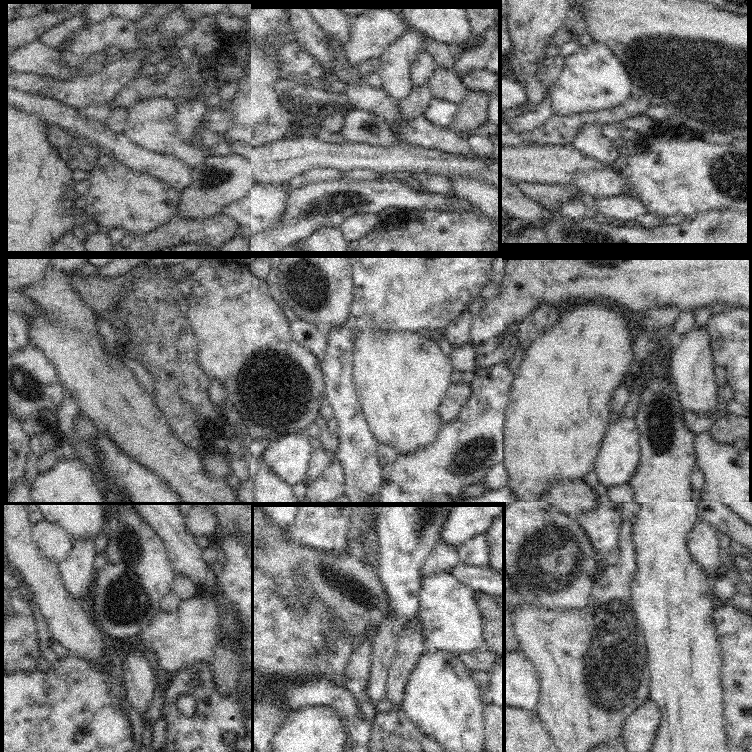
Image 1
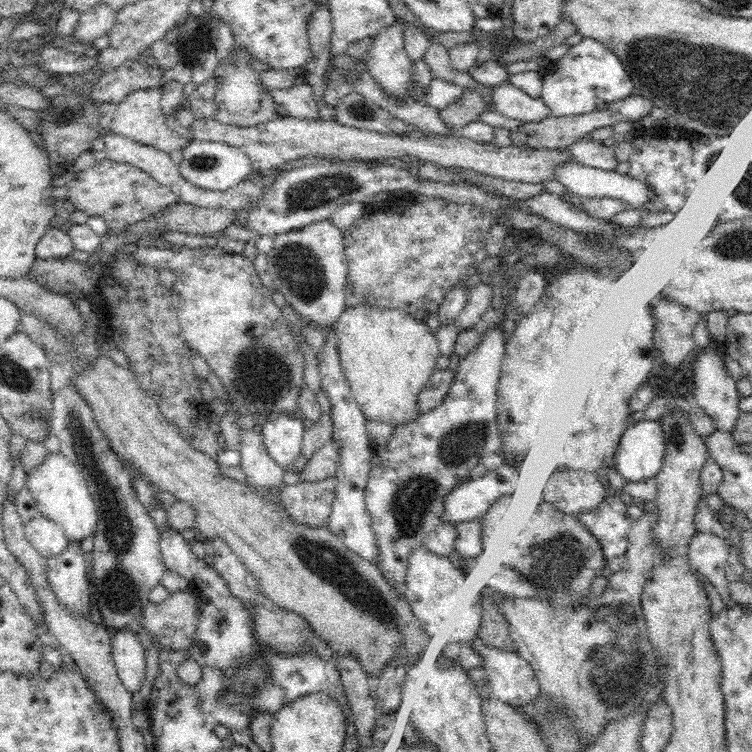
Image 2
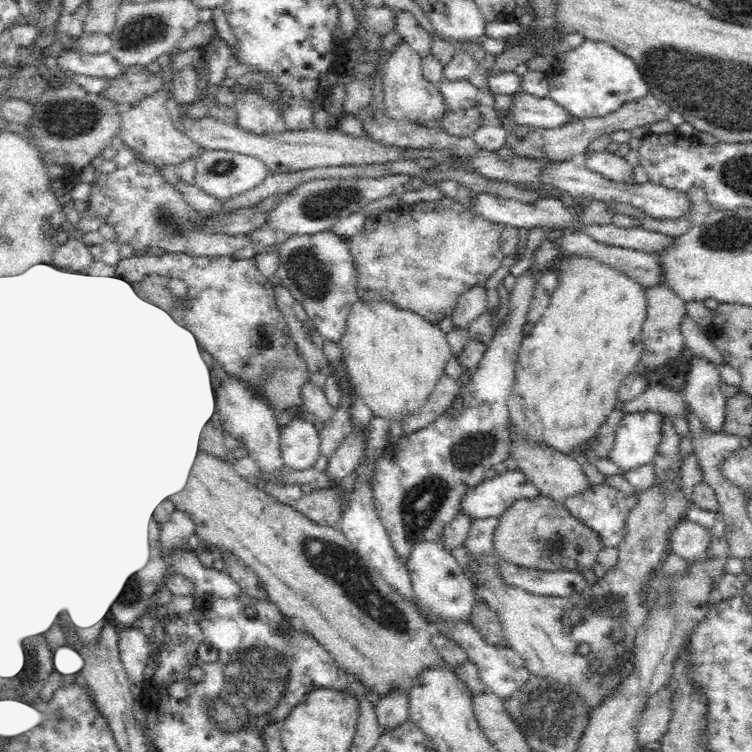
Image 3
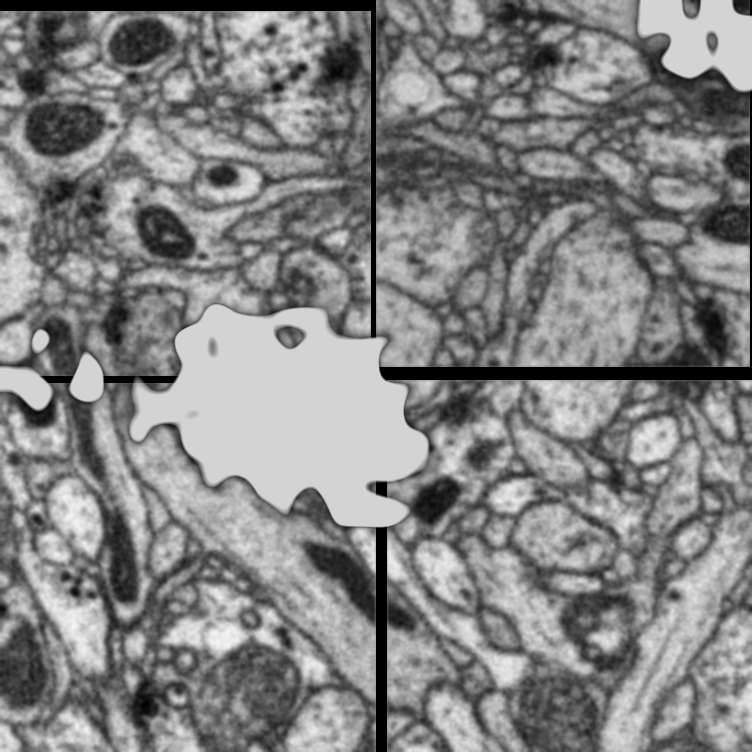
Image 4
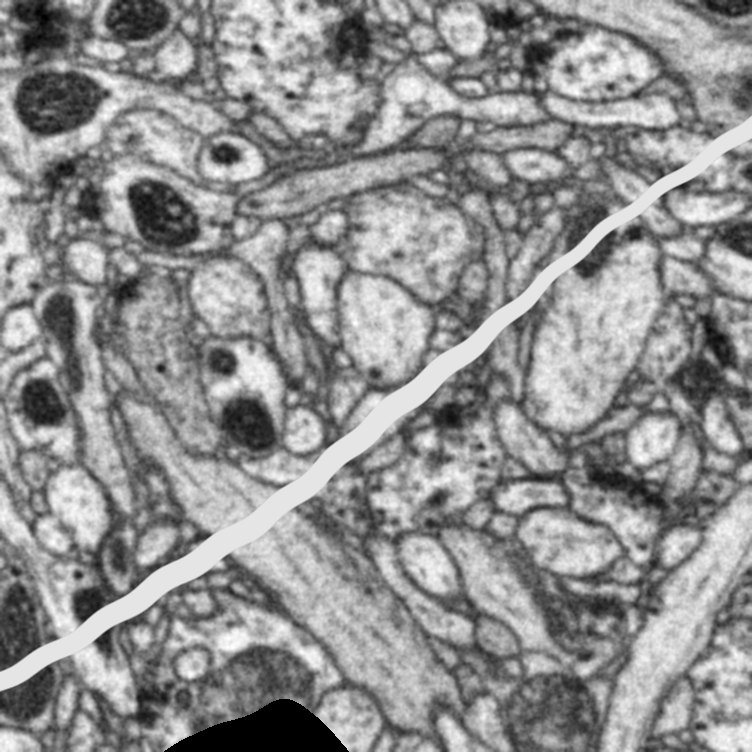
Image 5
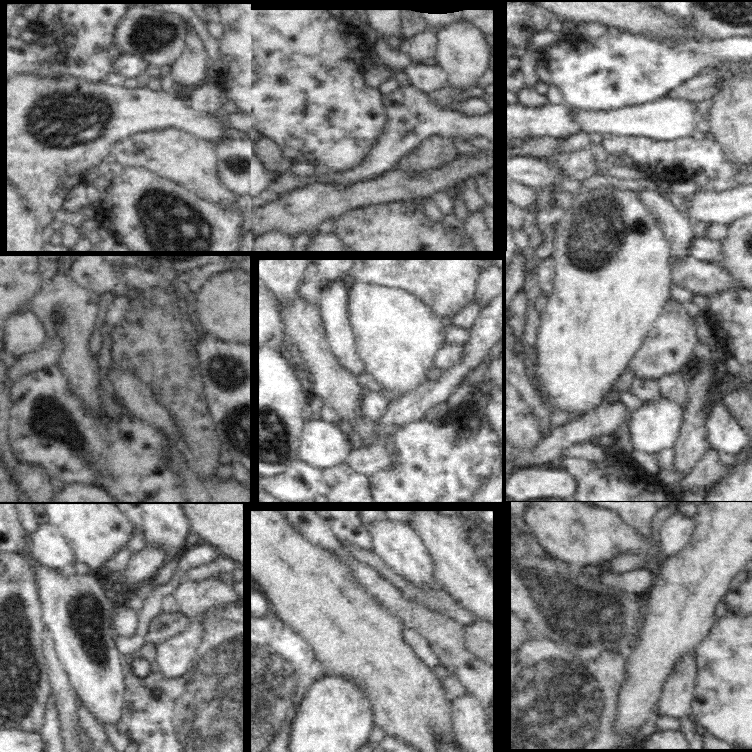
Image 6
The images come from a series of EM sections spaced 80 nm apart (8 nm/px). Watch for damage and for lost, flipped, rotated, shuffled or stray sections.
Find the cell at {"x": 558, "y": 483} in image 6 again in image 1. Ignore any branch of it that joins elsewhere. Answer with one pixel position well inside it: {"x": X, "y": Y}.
{"x": 471, "y": 516}

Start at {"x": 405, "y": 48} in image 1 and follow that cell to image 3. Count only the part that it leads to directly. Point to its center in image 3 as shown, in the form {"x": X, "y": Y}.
{"x": 408, "y": 96}

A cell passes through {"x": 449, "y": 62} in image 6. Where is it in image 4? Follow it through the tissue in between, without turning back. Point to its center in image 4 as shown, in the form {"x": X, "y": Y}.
{"x": 462, "y": 16}

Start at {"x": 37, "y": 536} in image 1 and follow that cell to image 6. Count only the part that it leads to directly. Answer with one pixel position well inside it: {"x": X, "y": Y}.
{"x": 48, "y": 546}

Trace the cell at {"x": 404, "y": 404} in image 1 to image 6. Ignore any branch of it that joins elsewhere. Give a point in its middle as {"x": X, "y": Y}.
{"x": 397, "y": 336}

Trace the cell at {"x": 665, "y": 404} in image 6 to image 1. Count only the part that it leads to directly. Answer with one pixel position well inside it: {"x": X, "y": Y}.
{"x": 619, "y": 457}

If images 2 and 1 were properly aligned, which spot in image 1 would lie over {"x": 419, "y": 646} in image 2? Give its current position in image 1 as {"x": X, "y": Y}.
{"x": 426, "y": 654}

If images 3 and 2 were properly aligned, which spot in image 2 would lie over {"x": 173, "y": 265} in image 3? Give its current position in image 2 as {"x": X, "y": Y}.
{"x": 162, "y": 258}

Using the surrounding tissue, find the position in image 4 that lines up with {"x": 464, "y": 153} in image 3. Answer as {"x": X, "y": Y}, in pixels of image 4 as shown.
{"x": 461, "y": 143}

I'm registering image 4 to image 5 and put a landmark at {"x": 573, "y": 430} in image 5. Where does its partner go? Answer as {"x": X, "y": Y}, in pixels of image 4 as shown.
{"x": 578, "y": 425}

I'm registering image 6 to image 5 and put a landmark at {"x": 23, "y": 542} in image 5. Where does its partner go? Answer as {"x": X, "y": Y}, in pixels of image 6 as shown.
{"x": 20, "y": 551}

